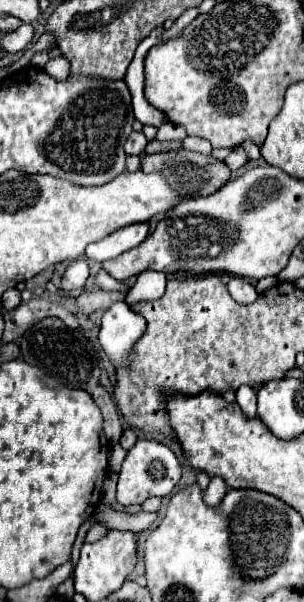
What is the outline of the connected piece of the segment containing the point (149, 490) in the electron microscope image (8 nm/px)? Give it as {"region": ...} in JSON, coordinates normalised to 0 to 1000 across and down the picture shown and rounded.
{"region":[[[454,729],[401,769],[382,829],[401,839],[461,839],[487,826],[539,826],[572,812],[592,792],[599,792],[592,766],[546,739],[500,729]]]}

